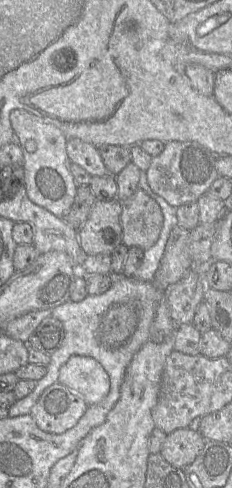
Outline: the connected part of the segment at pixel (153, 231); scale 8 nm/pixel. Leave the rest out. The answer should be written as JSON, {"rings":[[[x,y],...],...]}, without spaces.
{"rings":[[[139,188],[121,201],[122,243],[128,248],[151,248],[158,240],[163,225],[159,204]]]}

